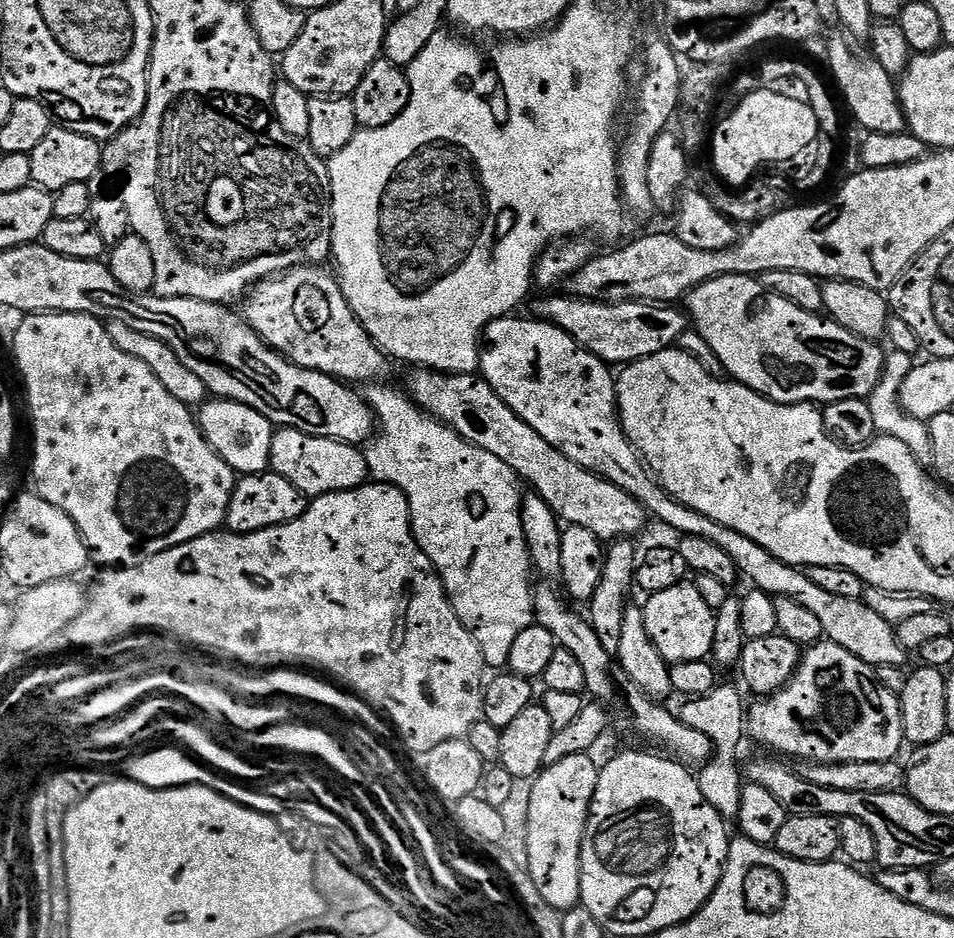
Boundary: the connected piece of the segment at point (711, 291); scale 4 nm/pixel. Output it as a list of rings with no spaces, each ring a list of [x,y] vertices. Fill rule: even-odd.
[[[730,274],[702,282],[688,293],[686,311],[691,327],[718,354],[727,375],[779,404],[827,406],[839,400],[862,400],[871,396],[884,372],[886,352],[879,343],[864,340],[831,318],[794,306],[786,297],[763,288],[754,276]]]

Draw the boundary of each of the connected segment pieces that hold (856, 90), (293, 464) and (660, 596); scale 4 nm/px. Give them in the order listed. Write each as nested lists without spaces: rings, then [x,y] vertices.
[[[835,30],[828,36],[828,64],[832,67],[832,76],[852,111],[852,116],[864,127],[865,133],[901,134],[905,131],[906,121],[900,105],[900,93],[897,81],[878,62],[867,55],[859,56],[857,49],[850,43],[843,31]]]
[[[293,428],[273,431],[270,458],[271,471],[294,482],[294,486],[298,486],[298,490],[302,490],[310,498],[361,488],[369,479],[368,457],[357,445],[311,436]]]
[[[685,582],[670,586],[670,590],[651,593],[647,600],[648,604],[643,605],[646,634],[650,634],[658,654],[662,654],[669,665],[698,662],[711,657],[716,613],[710,610],[710,606],[706,606],[706,601],[702,594],[698,594],[695,583]]]

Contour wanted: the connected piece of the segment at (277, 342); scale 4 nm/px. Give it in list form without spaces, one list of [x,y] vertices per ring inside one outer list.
[[[301,266],[275,278],[261,280],[255,288],[251,289],[243,305],[245,306],[242,309],[244,319],[275,352],[286,357],[292,364],[327,376],[334,376],[338,380],[355,382],[357,385],[387,381],[384,379],[388,376],[389,357],[373,342],[368,331],[352,313],[352,307],[349,306],[347,298],[340,289],[339,279],[333,273],[331,276],[326,269],[327,267],[324,266]]]

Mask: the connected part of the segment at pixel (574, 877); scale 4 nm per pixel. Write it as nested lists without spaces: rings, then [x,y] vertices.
[[[570,754],[562,762],[547,765],[540,775],[531,781],[532,793],[528,796],[528,821],[524,824],[524,852],[528,855],[526,869],[538,888],[538,894],[561,914],[580,904],[580,855],[584,831],[588,825],[588,811],[598,786],[600,768],[588,754]]]

